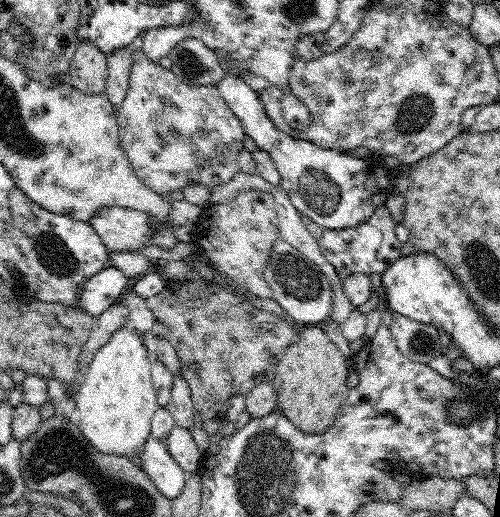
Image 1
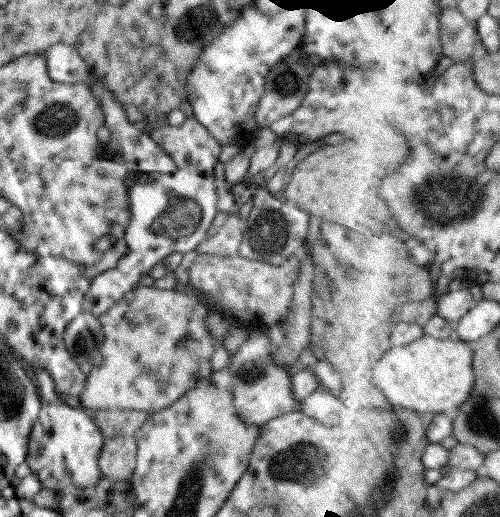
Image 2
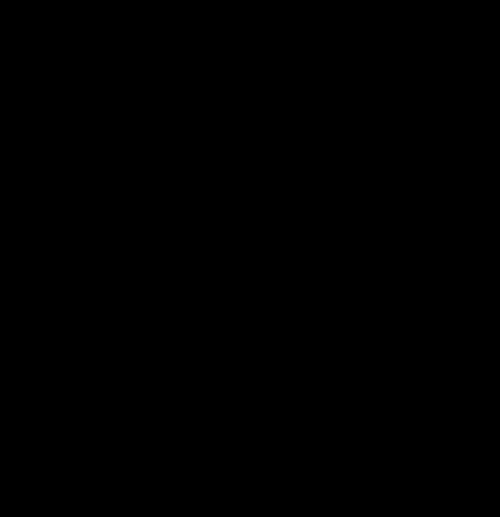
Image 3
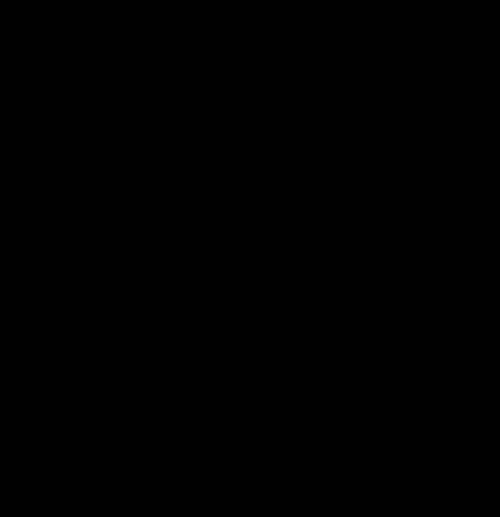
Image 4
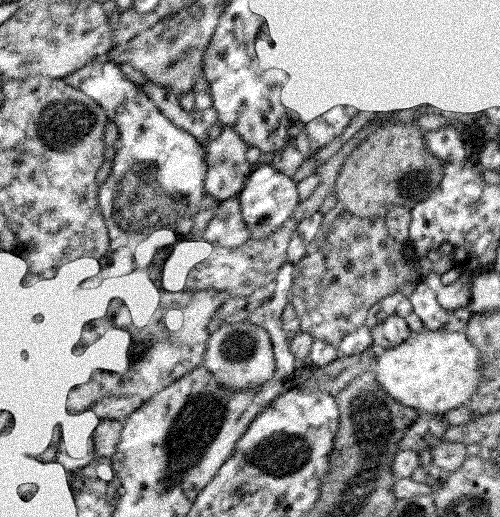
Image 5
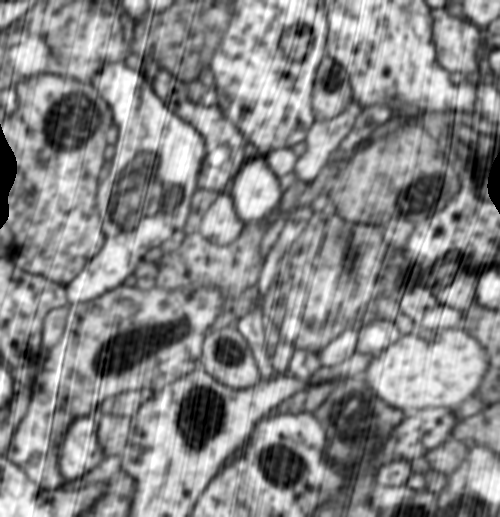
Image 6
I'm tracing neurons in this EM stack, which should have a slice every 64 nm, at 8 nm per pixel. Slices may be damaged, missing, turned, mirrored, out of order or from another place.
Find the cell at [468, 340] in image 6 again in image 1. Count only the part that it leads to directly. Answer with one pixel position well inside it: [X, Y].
[114, 402]

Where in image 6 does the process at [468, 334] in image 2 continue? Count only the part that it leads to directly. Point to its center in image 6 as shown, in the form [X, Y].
[494, 292]

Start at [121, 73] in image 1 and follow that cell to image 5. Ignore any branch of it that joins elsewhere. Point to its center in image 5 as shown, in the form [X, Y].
[118, 409]

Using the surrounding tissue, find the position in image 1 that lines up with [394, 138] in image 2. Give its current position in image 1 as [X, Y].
[321, 430]

